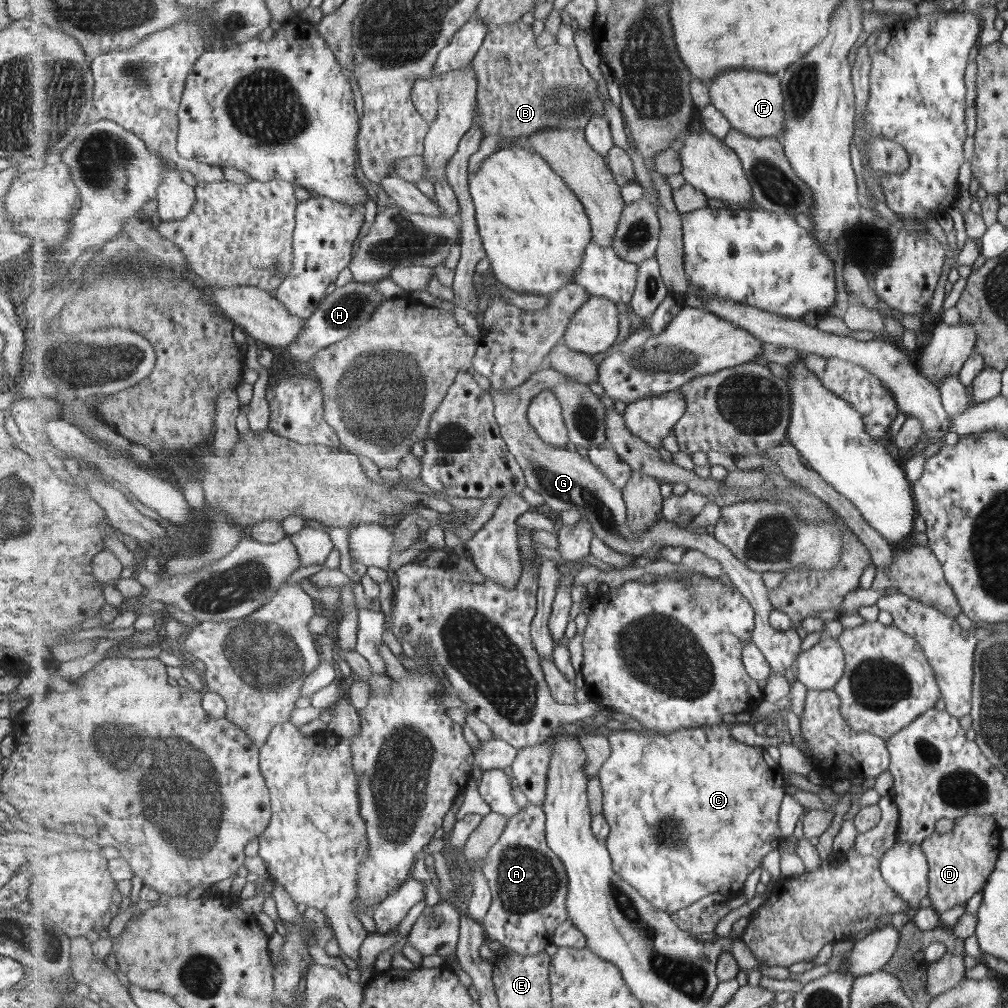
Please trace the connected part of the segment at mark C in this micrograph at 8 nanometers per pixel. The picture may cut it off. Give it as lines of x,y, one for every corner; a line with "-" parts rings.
722,723
714,726
690,727
689,729
680,729
675,733
655,736
643,736
639,732
627,730
627,732
613,732
611,738
608,738
612,746
612,753
604,762
598,778
602,782
604,791
603,813
610,824
610,835
606,840
606,845
612,854
613,870
617,871
645,898
648,898
653,906
669,911
671,914
682,908
687,908
711,894
723,893
732,897
741,893
749,874
761,866
761,862
769,854
769,850
778,850
783,840
780,810
784,798
788,795
787,784
783,777
785,770
779,762
777,763
769,757
764,747
749,746
749,744
735,740
731,734
731,727
730,724

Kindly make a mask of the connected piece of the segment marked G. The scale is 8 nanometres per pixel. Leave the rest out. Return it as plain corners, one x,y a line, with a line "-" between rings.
547,369
545,372
536,372
525,385
517,387
517,389
509,389
509,391
490,389
496,404
495,416
502,437
508,444
510,452
516,456
521,468
523,468
528,486
542,495
545,504
549,505
553,511
563,512
576,508
583,516
587,515
590,518
591,526
593,526
594,538
600,538
605,544
621,554
634,554
634,556
640,557
643,552
647,552
653,546
684,546
688,549
703,551
711,558
716,558
724,565
724,572
729,576
735,588
749,599
749,603
756,611
756,630
751,642
763,652
773,674
785,674
785,670
789,670
798,660
802,639
794,628
786,631
777,631
772,628
770,615
775,609
770,602
770,590
767,590
767,586
763,582
762,573
751,570
748,564
737,558
728,546
719,542
714,534
696,534
689,528
681,528
665,518
644,533
634,533
634,530
628,525
628,506
622,489
617,488
604,472
601,472
588,458
585,459
581,454
578,454
573,447
559,449
540,437
537,429
528,419
528,410
533,398
541,391
549,389
555,381
554,378
555,375
552,371

